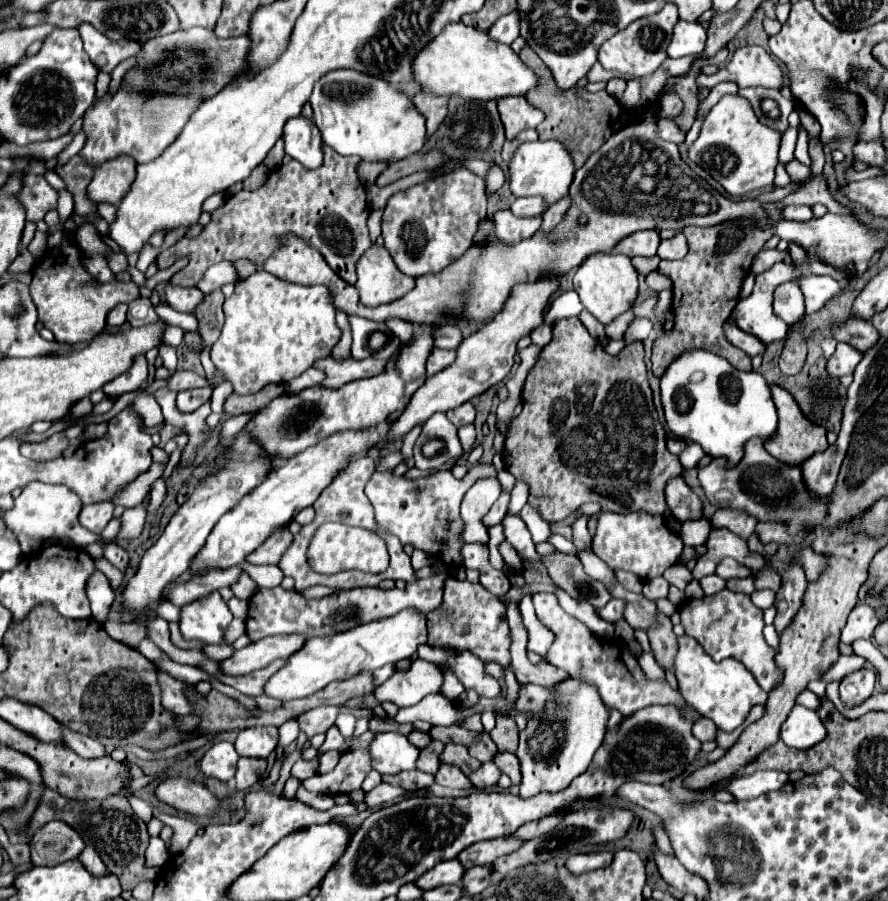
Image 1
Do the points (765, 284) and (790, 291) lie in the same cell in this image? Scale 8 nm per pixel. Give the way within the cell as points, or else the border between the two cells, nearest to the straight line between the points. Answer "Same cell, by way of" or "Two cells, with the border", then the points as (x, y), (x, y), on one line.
Two cells, with the border (789, 328), (789, 325), (782, 321), (773, 310), (773, 294), (782, 283), (789, 280), (797, 280)

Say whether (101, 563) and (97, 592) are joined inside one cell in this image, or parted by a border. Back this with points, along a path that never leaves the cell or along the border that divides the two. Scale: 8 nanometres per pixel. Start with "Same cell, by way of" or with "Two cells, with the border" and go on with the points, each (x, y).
Two cells, with the border (95, 570), (102, 571), (102, 573), (106, 575), (106, 577), (108, 577), (112, 589), (115, 590)

